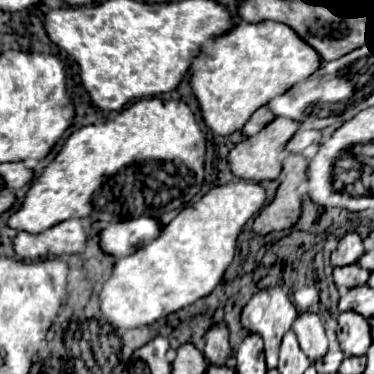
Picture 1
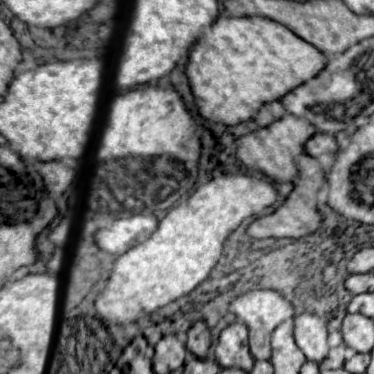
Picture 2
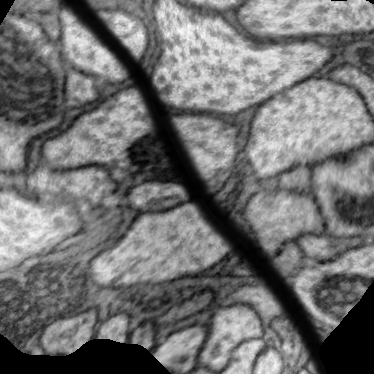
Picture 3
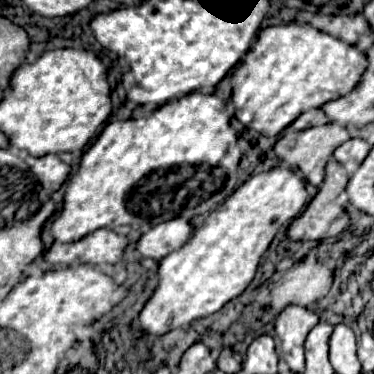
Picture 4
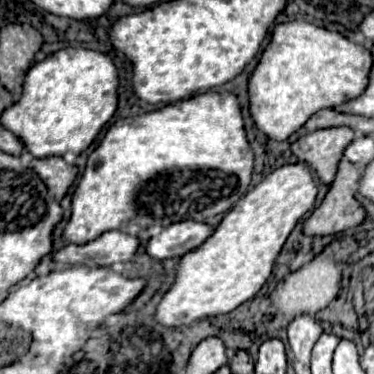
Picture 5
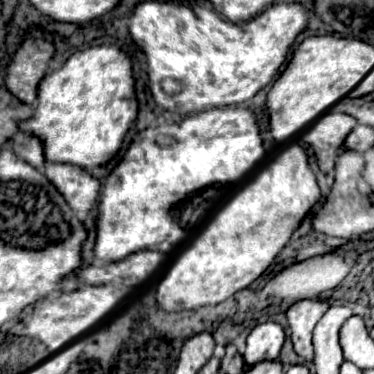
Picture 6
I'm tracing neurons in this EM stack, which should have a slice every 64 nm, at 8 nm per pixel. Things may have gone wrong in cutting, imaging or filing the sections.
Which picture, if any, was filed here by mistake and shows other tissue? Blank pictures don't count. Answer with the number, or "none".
none

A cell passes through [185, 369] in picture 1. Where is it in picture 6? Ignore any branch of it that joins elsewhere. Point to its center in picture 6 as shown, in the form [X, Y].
[198, 350]

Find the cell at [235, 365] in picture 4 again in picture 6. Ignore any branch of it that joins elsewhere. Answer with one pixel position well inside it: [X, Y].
[232, 365]

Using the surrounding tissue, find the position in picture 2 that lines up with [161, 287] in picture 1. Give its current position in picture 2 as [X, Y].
[144, 280]

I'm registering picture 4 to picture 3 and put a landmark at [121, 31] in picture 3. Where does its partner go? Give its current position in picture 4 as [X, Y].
[63, 66]

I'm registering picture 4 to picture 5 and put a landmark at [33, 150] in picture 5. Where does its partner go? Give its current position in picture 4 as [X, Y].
[35, 146]

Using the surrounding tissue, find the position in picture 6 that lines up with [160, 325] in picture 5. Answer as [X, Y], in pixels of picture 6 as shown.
[148, 314]

